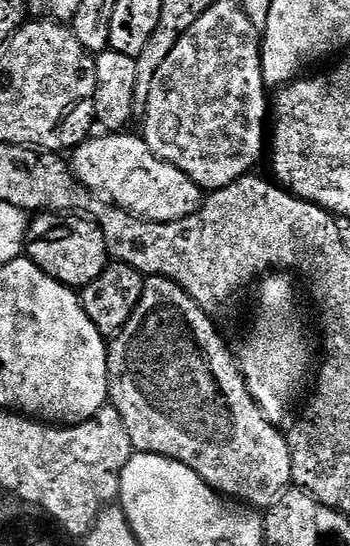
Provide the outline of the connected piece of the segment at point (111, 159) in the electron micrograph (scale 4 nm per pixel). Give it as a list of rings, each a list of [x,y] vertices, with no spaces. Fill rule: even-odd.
[[[104,133],[101,139],[89,137],[75,148],[70,155],[72,175],[77,183],[81,183],[89,191],[113,202],[118,207],[132,212],[142,219],[151,219],[154,223],[169,223],[182,217],[192,215],[202,202],[202,189],[182,169],[170,165],[165,159],[158,158],[148,148],[148,142],[139,134]]]

